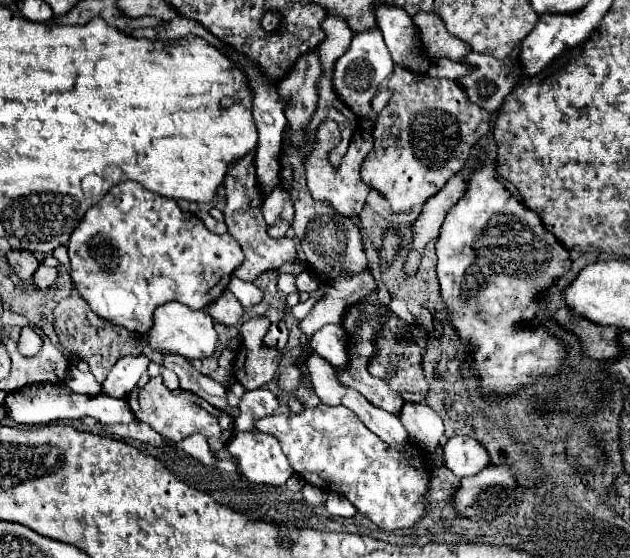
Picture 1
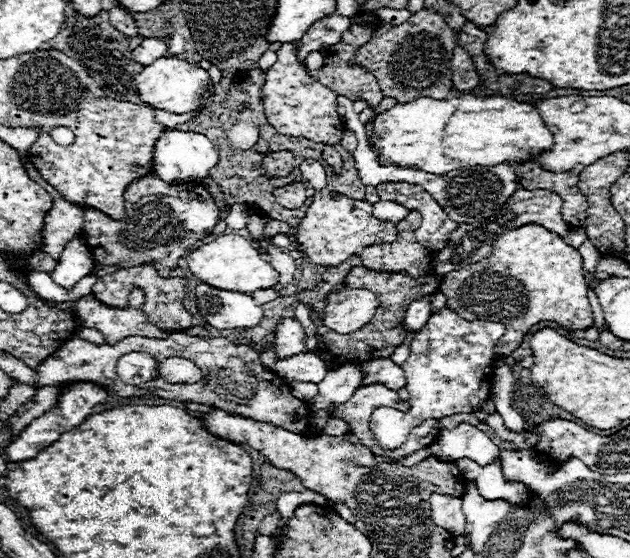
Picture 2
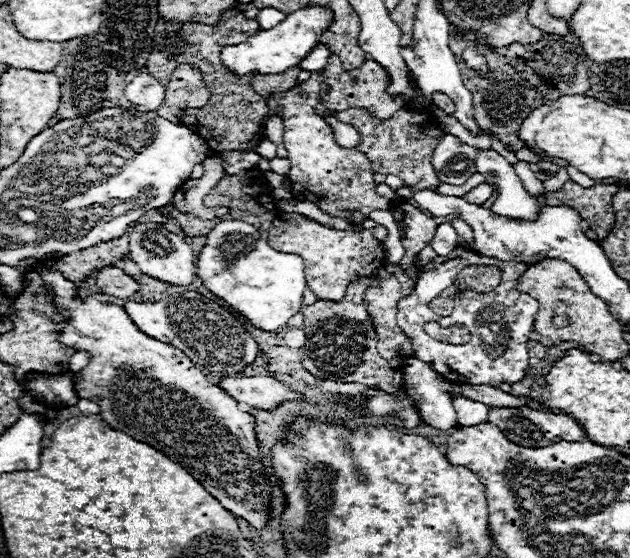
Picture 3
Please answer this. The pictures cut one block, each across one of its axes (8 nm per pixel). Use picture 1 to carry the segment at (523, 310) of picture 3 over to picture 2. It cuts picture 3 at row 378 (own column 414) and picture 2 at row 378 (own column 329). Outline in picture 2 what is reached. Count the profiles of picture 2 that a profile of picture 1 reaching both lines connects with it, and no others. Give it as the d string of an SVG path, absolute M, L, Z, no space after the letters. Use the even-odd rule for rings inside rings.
M442 308L438 314L432 314L426 326L414 336L410 344L410 356L402 364L402 370L406 374L406 390L410 392L408 404L410 410L402 412L389 407L380 407L372 413L370 420L370 430L374 432L374 440L382 444L384 448L398 448L400 444L406 442L410 430L421 424L424 420L440 420L444 416L452 416L458 412L474 412L476 406L484 400L488 400L490 388L492 388L492 370L488 370L494 364L494 346L504 334L494 334L496 324L494 322L484 322L484 320L462 320L456 316L450 308Z

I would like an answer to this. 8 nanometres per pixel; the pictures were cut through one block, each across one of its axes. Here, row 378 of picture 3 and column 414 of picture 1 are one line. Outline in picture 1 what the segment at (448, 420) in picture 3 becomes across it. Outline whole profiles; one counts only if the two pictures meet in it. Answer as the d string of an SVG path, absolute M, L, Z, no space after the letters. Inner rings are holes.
M404 404L400 420L408 432L412 446L426 452L434 452L444 436L444 424L440 416L426 404Z

